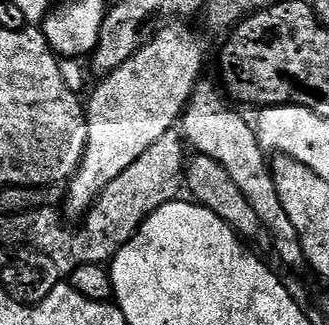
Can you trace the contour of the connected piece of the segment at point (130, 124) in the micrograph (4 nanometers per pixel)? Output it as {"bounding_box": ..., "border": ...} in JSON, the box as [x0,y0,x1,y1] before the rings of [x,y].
{"bounding_box":[62,21,204,218],"border":[[[180,21],[165,24],[157,29],[151,38],[136,53],[136,56],[126,59],[122,67],[108,74],[99,82],[100,86],[92,93],[92,98],[86,101],[88,115],[88,142],[86,151],[80,157],[80,165],[67,182],[68,198],[65,199],[62,209],[69,218],[83,218],[88,208],[97,201],[102,190],[130,163],[137,161],[162,135],[173,132],[174,126],[179,122],[189,97],[195,92],[195,87],[201,78],[200,71],[204,63],[204,53],[195,35]]]}

